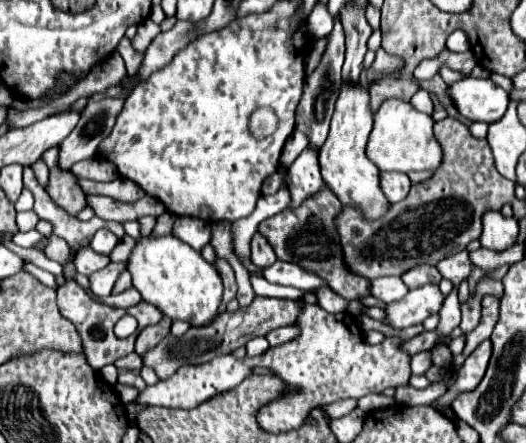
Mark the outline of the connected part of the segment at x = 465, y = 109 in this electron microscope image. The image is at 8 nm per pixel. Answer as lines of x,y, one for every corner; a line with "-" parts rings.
464,78
450,86
450,96
454,98
458,112
474,122
498,122
508,108
510,96
506,90
498,88
490,78

